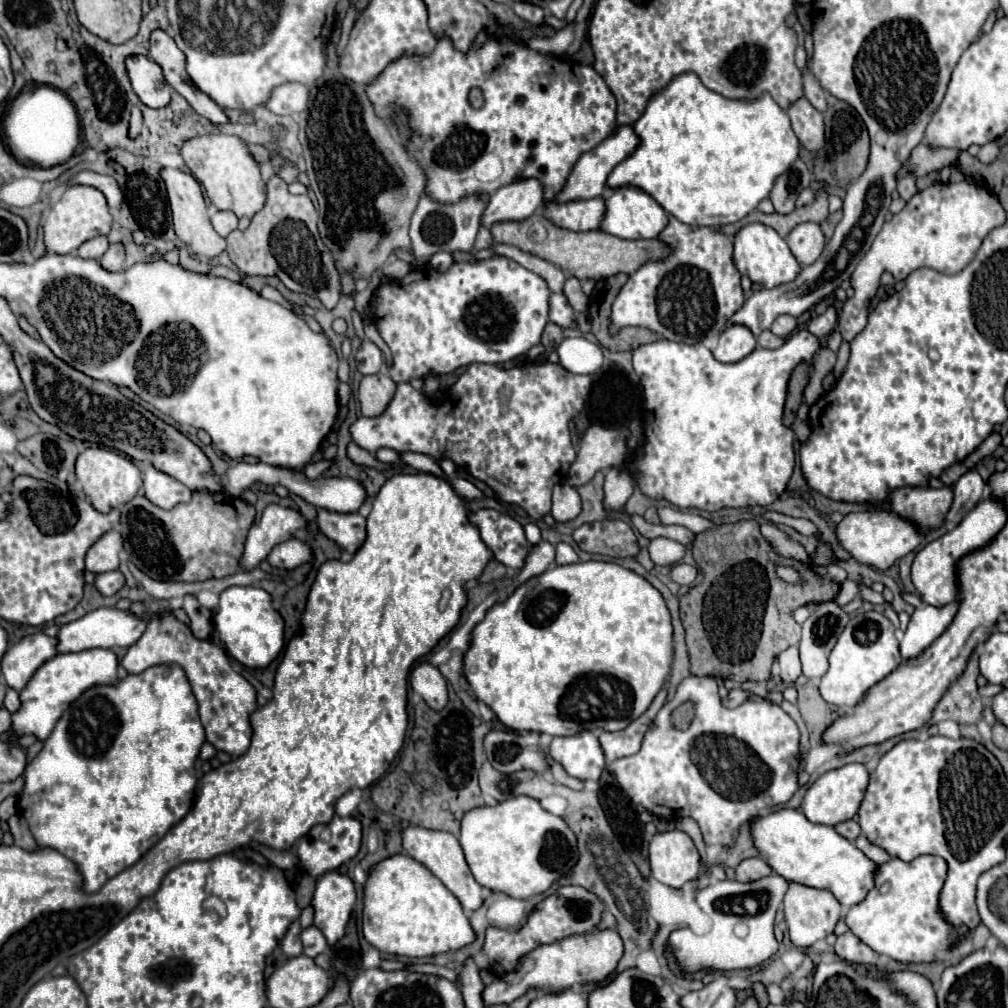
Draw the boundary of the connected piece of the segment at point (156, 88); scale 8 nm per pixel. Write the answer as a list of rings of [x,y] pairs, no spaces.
[[[147,56],[127,58],[127,72],[135,94],[149,108],[165,108],[171,102],[171,86],[167,84],[163,70]]]

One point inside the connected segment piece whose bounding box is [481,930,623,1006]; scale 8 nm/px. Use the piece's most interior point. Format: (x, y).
(578, 958)

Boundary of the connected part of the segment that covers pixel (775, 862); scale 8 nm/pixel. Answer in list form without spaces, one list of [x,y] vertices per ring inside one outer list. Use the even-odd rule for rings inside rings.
[[[781,808],[765,816],[757,816],[751,822],[753,846],[761,856],[767,856],[767,864],[787,882],[797,882],[809,888],[829,890],[845,908],[859,904],[873,888],[873,872],[877,868],[853,842],[835,832],[833,826],[811,824],[803,812]]]

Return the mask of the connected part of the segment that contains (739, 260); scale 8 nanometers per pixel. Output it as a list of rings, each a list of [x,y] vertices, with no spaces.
[[[747,224],[743,226],[737,234],[735,234],[735,252],[733,252],[733,260],[737,270],[743,276],[749,276],[751,282],[761,284],[765,288],[775,288],[779,284],[787,284],[793,282],[797,278],[797,274],[801,272],[801,264],[795,260],[793,252],[789,250],[787,242],[769,226],[765,224]]]

